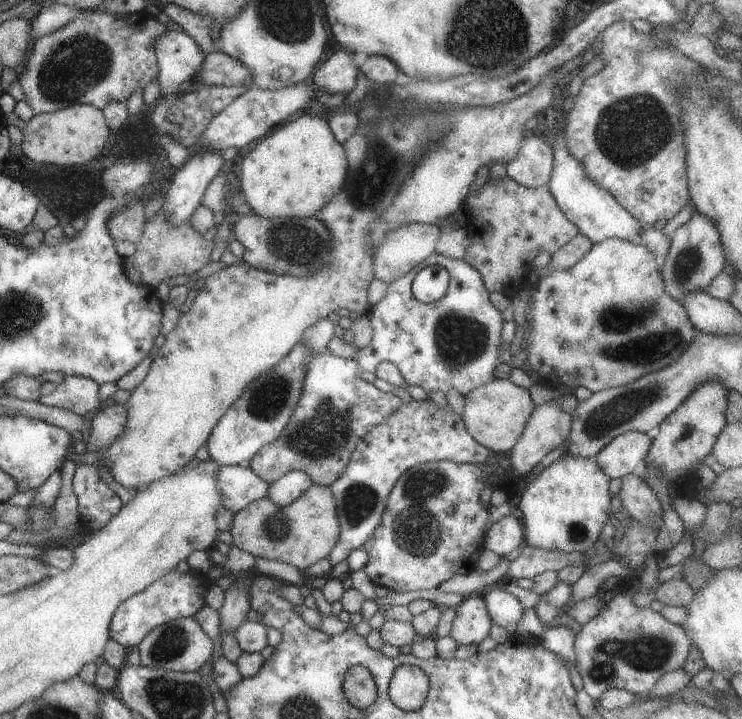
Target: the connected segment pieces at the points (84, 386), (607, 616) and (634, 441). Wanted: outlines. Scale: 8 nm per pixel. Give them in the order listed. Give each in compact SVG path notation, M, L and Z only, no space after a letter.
M73 375L63 376L65 380L58 384L48 395L41 395L37 402L48 407L68 410L80 417L89 417L96 412L98 384L93 380Z
M621 594L608 600L606 607L599 615L585 623L575 634L573 648L575 667L582 680L582 689L597 700L599 695L608 688L617 687L637 695L650 689L665 672L681 668L687 654L690 640L685 628L669 623L660 613L650 607L638 607L631 599Z
M627 431L607 442L593 458L608 479L621 478L638 470L649 445L645 433Z

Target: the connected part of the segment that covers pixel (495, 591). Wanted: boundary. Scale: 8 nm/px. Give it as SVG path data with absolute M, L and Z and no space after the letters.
M494 586L482 593L482 599L492 624L505 628L510 636L514 636L515 628L524 612L517 597Z

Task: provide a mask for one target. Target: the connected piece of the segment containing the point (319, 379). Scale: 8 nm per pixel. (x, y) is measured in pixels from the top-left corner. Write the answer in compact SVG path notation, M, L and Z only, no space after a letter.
M311 355L295 408L279 436L264 444L247 462L255 476L270 485L289 471L303 471L310 484L328 487L342 472L357 441L400 405L397 396L382 392L357 376L356 362L331 355Z

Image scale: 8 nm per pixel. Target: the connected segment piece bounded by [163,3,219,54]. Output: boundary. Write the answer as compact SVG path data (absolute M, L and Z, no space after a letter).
M165 3L163 12L175 22L183 33L188 34L197 44L198 47L207 54L208 52L219 51L218 44L212 44L209 35L208 16L185 10L183 7L173 3Z

